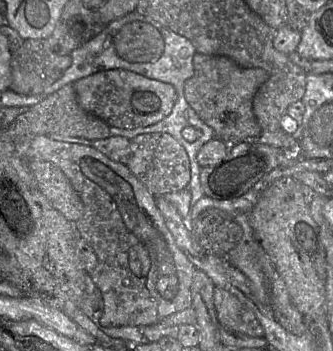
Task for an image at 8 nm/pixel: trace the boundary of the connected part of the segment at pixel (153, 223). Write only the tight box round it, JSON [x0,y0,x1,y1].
[26,135,195,328]

